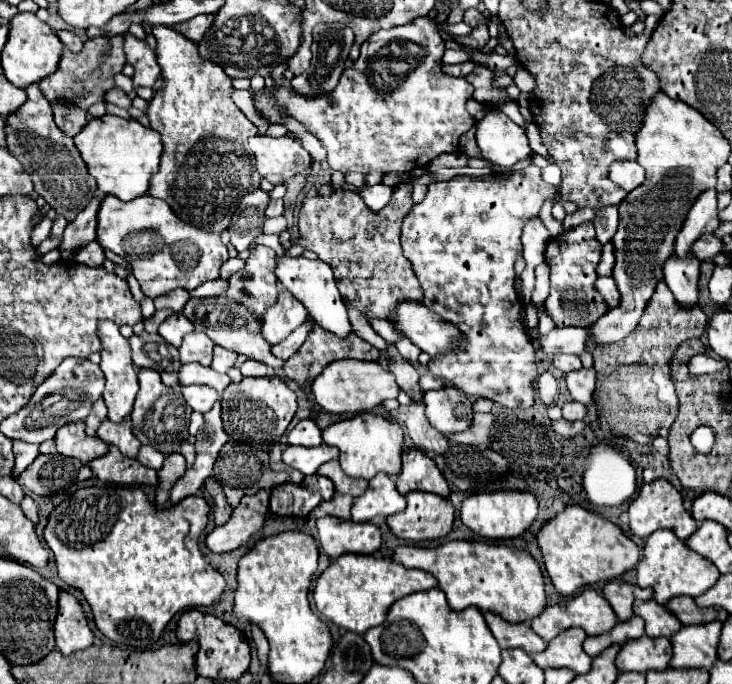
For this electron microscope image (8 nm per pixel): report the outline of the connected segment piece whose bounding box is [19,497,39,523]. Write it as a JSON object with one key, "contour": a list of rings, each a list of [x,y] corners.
{"contour":[[[25,497],[19,507],[23,509],[23,513],[25,513],[27,519],[31,519],[33,523],[37,523],[37,519],[39,519],[39,517],[37,517],[37,505],[35,505],[35,501],[33,501],[31,497]]]}

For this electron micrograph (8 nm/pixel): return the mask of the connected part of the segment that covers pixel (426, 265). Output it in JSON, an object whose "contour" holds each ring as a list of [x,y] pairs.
{"contour":[[[529,165],[527,169],[521,169],[521,171],[515,171],[511,175],[503,175],[503,173],[491,173],[491,175],[485,175],[485,177],[453,177],[449,181],[433,181],[429,183],[429,191],[425,195],[425,199],[419,203],[419,205],[413,205],[409,215],[405,217],[403,221],[403,229],[401,229],[401,245],[403,245],[403,253],[405,257],[411,261],[413,265],[413,271],[417,273],[419,281],[421,281],[421,287],[423,287],[423,299],[421,303],[425,307],[429,307],[431,311],[435,311],[443,321],[455,325],[461,333],[461,341],[459,345],[445,353],[443,357],[435,355],[431,357],[431,361],[427,363],[427,369],[433,373],[433,377],[457,387],[459,391],[463,391],[465,395],[471,395],[471,397],[485,397],[485,399],[491,399],[493,403],[499,403],[507,409],[529,409],[533,407],[535,403],[535,381],[537,381],[537,365],[535,365],[535,349],[533,349],[533,343],[531,343],[531,337],[527,335],[527,329],[523,327],[523,321],[521,321],[521,315],[523,315],[523,305],[519,301],[519,295],[515,291],[515,269],[513,269],[513,263],[517,259],[517,255],[521,253],[521,231],[523,231],[523,225],[527,219],[531,217],[537,217],[539,215],[539,209],[545,201],[555,201],[557,197],[557,189],[549,183],[545,183],[541,179],[541,169],[535,167],[535,165]]]}

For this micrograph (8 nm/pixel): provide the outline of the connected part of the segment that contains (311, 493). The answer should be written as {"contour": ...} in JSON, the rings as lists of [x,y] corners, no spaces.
{"contour":[[[309,475],[303,483],[285,483],[271,491],[269,511],[285,517],[307,517],[319,503],[329,501],[335,495],[331,479],[321,475]]]}

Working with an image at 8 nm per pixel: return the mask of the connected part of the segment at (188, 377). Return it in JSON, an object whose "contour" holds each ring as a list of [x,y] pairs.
{"contour":[[[187,363],[187,365],[181,365],[179,369],[179,383],[181,385],[193,385],[193,383],[209,385],[217,393],[223,393],[225,387],[231,383],[231,379],[227,375],[213,371],[211,367],[203,367],[199,363]]]}

